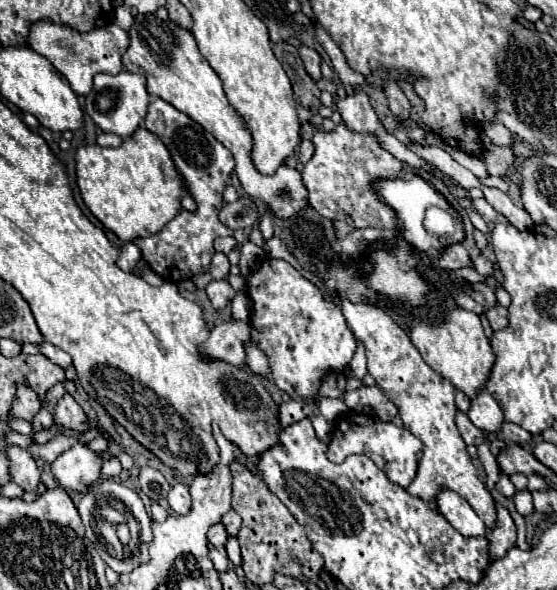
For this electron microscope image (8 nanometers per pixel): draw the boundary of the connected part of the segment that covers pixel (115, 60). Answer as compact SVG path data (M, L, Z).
M37 22L31 28L31 42L27 46L37 54L45 56L57 68L69 80L73 92L87 94L93 86L93 76L97 72L119 74L123 70L121 58L129 48L129 34L117 24L91 30L91 34L75 34L75 30L67 30L67 26L55 26L53 22Z

